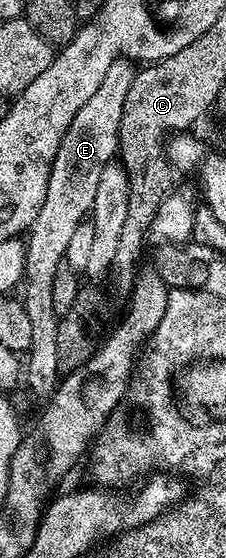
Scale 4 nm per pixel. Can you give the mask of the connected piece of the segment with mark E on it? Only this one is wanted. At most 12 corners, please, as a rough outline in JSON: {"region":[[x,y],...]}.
{"region":[[119,57],[76,112],[26,236],[24,384],[60,382],[52,300],[73,231],[117,155],[137,69]]}

